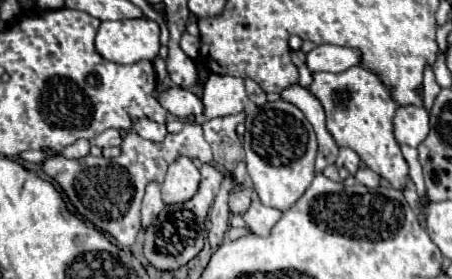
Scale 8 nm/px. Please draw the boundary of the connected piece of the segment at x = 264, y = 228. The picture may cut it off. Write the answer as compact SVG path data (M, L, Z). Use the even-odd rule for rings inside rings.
M255 193L251 195L249 209L243 213L247 227L255 235L269 235L271 227L279 221L279 217L281 217L281 211L275 211L273 207L263 207L263 203L259 203L259 197Z

